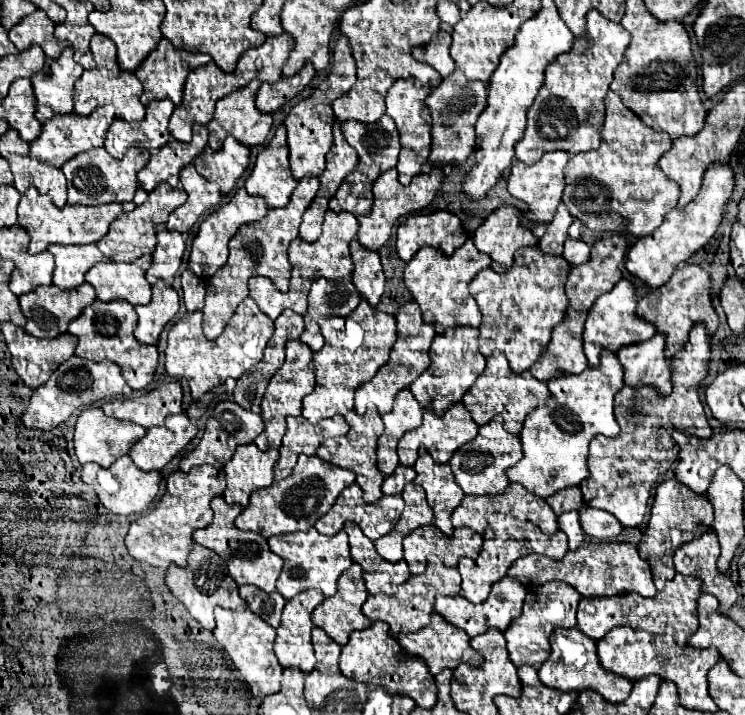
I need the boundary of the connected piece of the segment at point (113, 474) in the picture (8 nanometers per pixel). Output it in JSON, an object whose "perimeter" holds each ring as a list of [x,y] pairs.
{"perimeter":[[[130,456],[118,458],[110,468],[102,470],[98,464],[84,464],[82,470],[82,480],[92,486],[92,490],[98,494],[98,500],[102,502],[104,508],[108,508],[112,514],[138,514],[146,512],[148,506],[154,502],[158,494],[158,482],[160,474],[158,472],[144,472],[136,468]]]}

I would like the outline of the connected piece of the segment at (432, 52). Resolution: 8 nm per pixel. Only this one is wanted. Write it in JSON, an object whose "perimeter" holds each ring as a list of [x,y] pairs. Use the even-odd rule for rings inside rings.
{"perimeter":[[[440,32],[428,44],[416,46],[412,56],[422,64],[430,64],[442,78],[450,76],[454,72],[454,68],[456,68],[456,62],[452,60],[452,56],[448,52],[450,42],[452,42],[452,38],[446,32]]]}

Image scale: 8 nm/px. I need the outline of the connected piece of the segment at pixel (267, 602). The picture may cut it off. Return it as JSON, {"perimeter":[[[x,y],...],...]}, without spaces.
{"perimeter":[[[244,584],[240,586],[240,596],[242,600],[246,600],[248,608],[256,612],[264,622],[268,622],[274,628],[280,624],[280,614],[286,600],[278,592],[268,594],[268,592],[260,592],[260,588],[252,584]]]}

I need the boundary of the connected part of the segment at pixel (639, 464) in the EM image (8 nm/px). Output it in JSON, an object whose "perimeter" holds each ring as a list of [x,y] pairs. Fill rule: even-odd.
{"perimeter":[[[694,324],[688,344],[674,356],[672,362],[672,394],[660,396],[656,388],[648,384],[640,388],[624,386],[616,394],[614,416],[620,424],[620,434],[616,438],[596,436],[590,444],[590,476],[580,484],[586,506],[614,514],[622,526],[640,526],[646,514],[652,484],[658,482],[658,478],[678,460],[679,447],[672,438],[672,428],[698,438],[708,438],[712,434],[698,394],[700,382],[708,376],[710,368],[710,340],[712,336],[706,326]]]}

